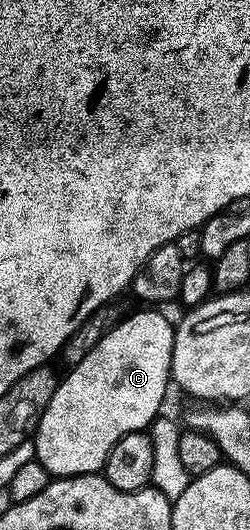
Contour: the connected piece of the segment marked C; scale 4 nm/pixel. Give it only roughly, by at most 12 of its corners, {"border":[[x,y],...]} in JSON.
{"border":[[125,316],[57,384],[33,436],[51,476],[97,474],[149,428],[175,326]]}

